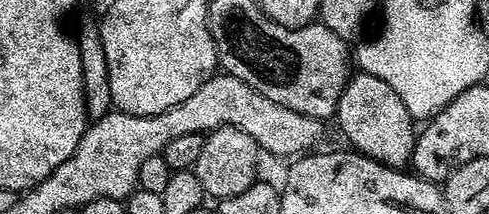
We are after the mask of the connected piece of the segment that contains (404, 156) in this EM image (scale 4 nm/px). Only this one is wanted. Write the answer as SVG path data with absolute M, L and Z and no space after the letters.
M365 73L351 74L338 102L337 123L350 142L347 144L369 159L402 169L414 158L416 121L408 113L408 105L400 101L396 89L392 89L388 81L380 81L380 77Z

